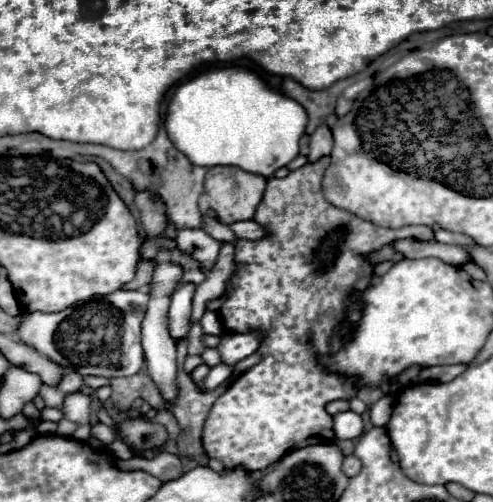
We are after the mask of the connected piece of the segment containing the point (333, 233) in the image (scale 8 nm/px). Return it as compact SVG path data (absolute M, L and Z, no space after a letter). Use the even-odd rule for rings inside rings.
M321 157L317 163L307 163L301 169L291 171L283 179L271 177L267 181L265 195L255 211L255 221L269 231L267 239L245 241L241 239L235 245L237 271L229 281L231 297L219 309L225 329L259 329L265 333L265 339L259 347L263 361L241 373L229 389L215 401L211 407L205 427L203 427L203 449L209 457L219 459L225 469L243 465L249 471L265 469L267 465L281 459L293 449L301 449L315 443L331 443L333 435L333 417L325 411L325 405L333 399L349 399L357 393L355 381L341 379L335 373L327 373L315 361L315 351L309 345L319 345L319 353L337 351L341 343L349 339L349 329L359 319L357 313L357 293L365 289L371 281L371 263L365 261L365 255L371 251L389 245L395 239L415 237L421 241L433 239L431 227L409 225L399 229L377 227L349 211L337 209L325 201L321 191L321 179L329 165L329 157ZM307 337L313 337L313 343L307 343Z

